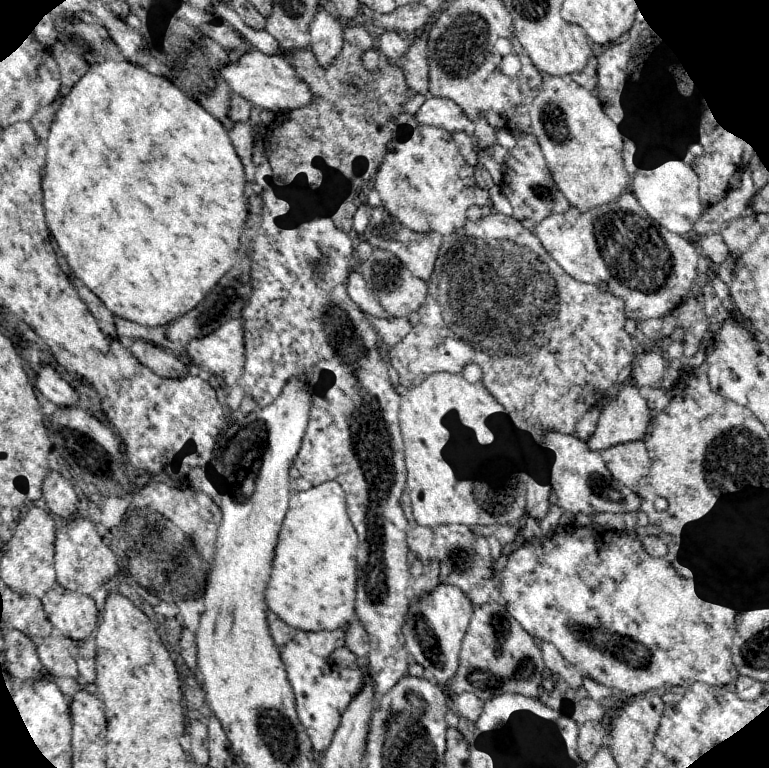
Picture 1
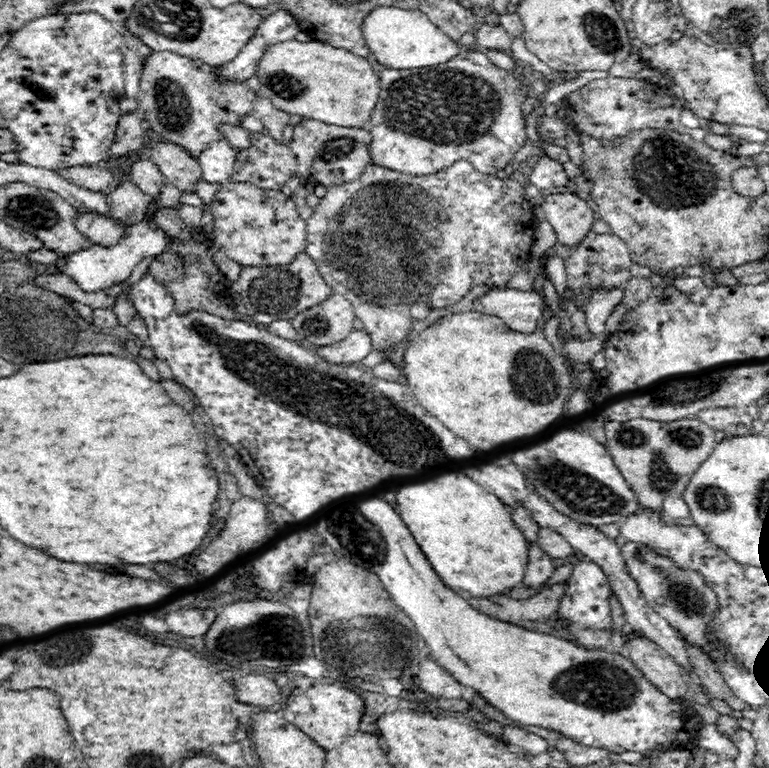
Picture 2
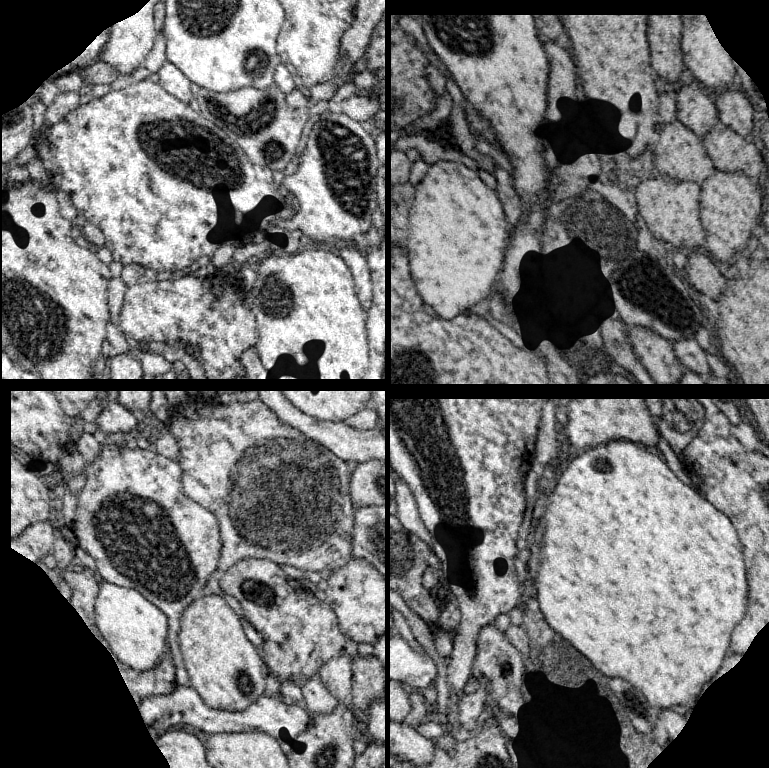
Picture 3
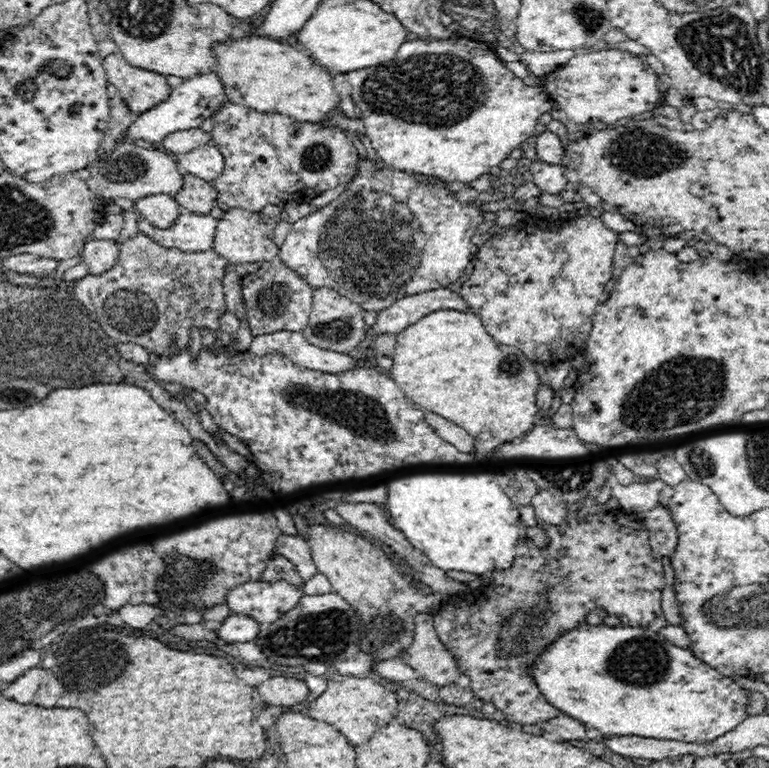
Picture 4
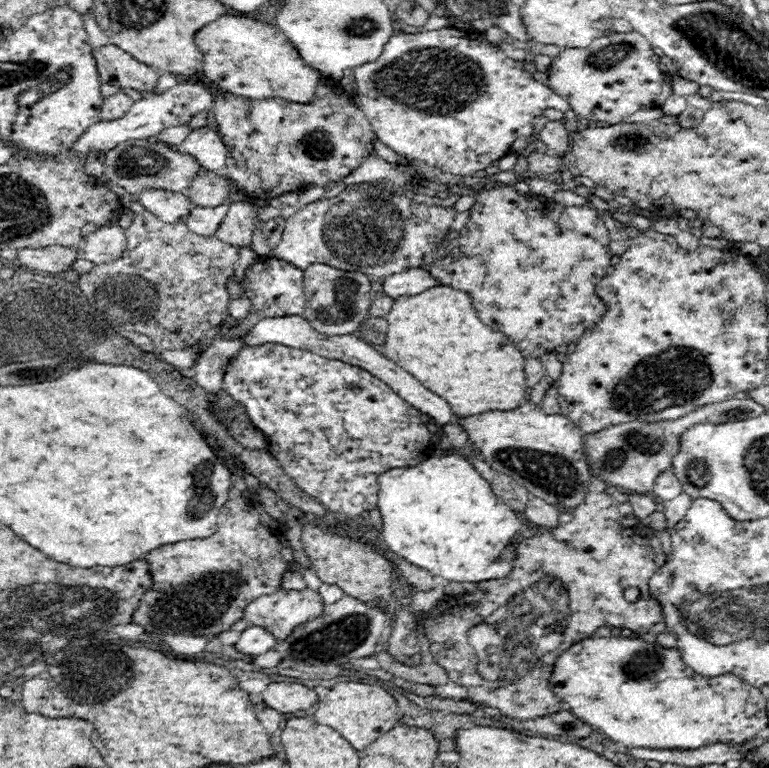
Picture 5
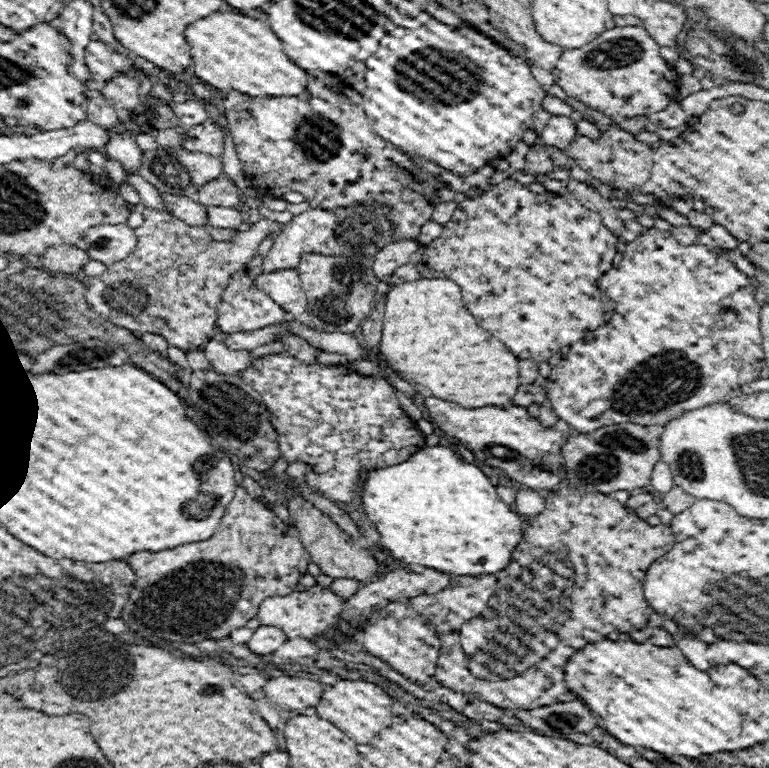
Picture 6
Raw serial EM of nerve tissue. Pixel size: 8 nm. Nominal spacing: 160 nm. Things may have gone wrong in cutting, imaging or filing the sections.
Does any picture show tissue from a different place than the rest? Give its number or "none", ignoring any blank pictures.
none

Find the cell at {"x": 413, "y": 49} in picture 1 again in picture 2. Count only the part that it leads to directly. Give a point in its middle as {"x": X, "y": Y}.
{"x": 180, "y": 169}

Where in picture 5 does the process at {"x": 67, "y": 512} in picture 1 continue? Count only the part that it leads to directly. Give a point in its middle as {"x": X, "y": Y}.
{"x": 289, "y": 697}

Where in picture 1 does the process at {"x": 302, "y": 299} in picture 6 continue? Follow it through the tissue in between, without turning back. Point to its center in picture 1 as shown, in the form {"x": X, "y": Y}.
{"x": 417, "y": 253}

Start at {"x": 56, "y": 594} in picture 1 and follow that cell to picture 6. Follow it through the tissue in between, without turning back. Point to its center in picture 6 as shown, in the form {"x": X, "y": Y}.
{"x": 410, "y": 749}

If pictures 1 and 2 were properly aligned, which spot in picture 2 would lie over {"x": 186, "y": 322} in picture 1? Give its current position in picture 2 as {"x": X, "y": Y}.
{"x": 215, "y": 513}

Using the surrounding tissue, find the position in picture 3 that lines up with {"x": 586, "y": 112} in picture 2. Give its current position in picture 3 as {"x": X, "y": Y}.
{"x": 55, "y": 435}

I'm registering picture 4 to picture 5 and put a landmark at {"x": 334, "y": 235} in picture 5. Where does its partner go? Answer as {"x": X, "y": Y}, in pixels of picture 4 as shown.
{"x": 337, "y": 248}

